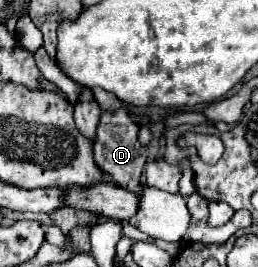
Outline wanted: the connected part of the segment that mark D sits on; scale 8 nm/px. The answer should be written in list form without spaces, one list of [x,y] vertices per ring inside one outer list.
[[[119,107],[115,111],[105,111],[99,121],[99,141],[95,139],[93,151],[95,151],[97,165],[101,165],[101,169],[107,175],[111,175],[117,185],[121,185],[129,191],[135,191],[139,195],[145,189],[145,185],[141,183],[141,171],[145,167],[149,149],[139,143],[137,131],[139,131],[139,127],[135,125],[135,121],[129,117],[129,113],[123,107]]]

